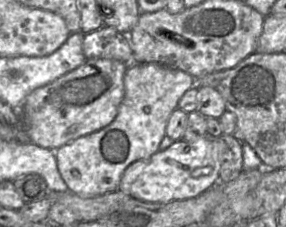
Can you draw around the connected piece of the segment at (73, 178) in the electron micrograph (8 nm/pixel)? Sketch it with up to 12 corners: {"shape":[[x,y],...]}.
{"shape":[[129,64],[106,127],[55,150],[68,190],[118,189],[125,169],[158,150],[197,80]]}

